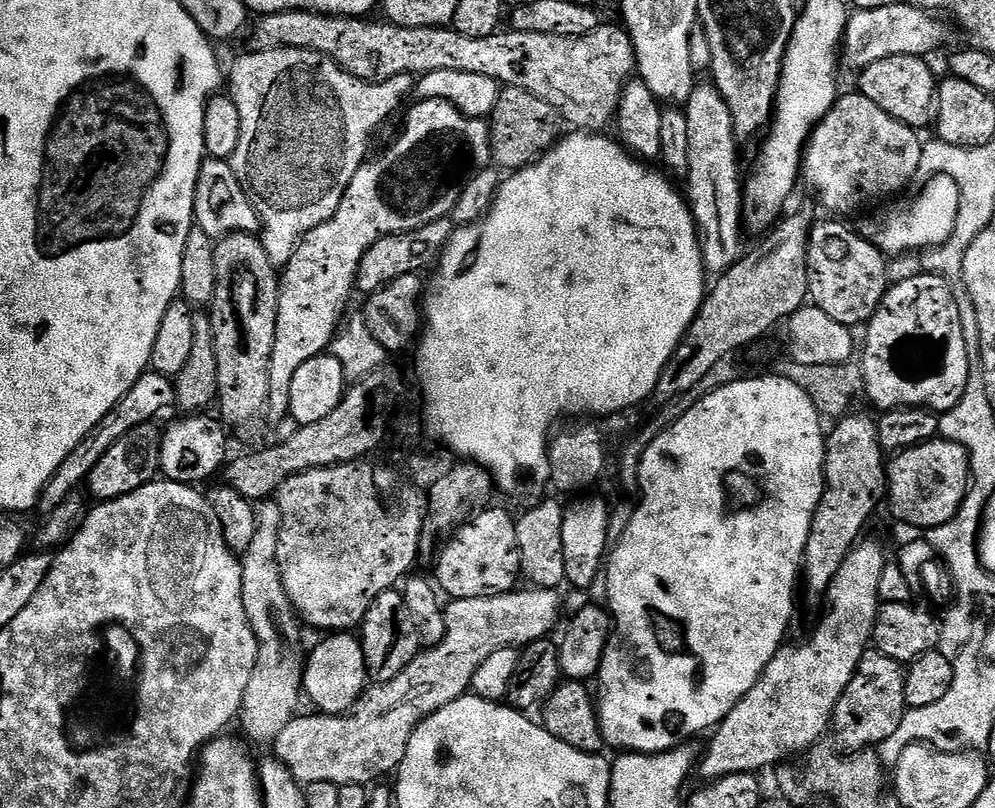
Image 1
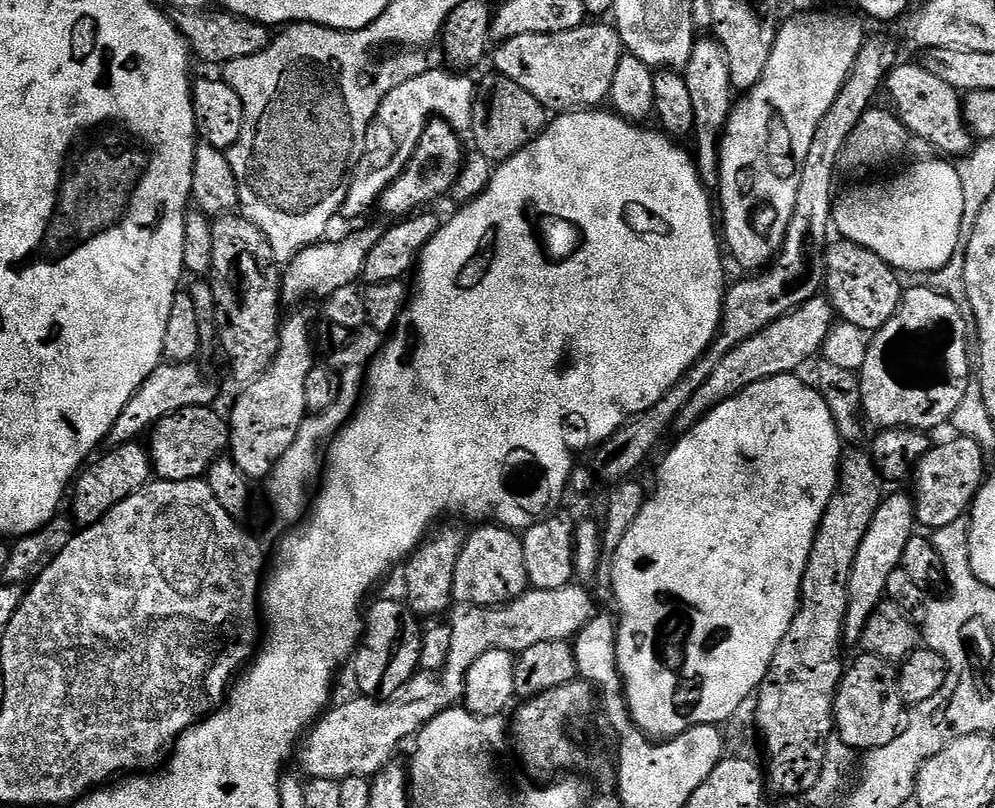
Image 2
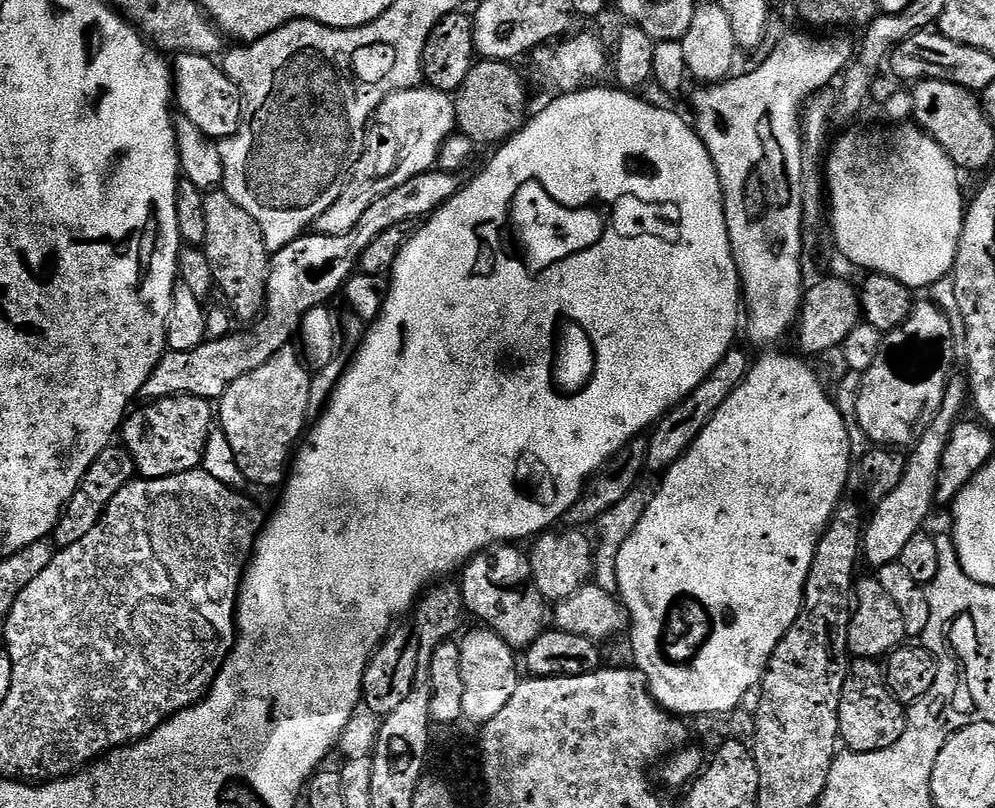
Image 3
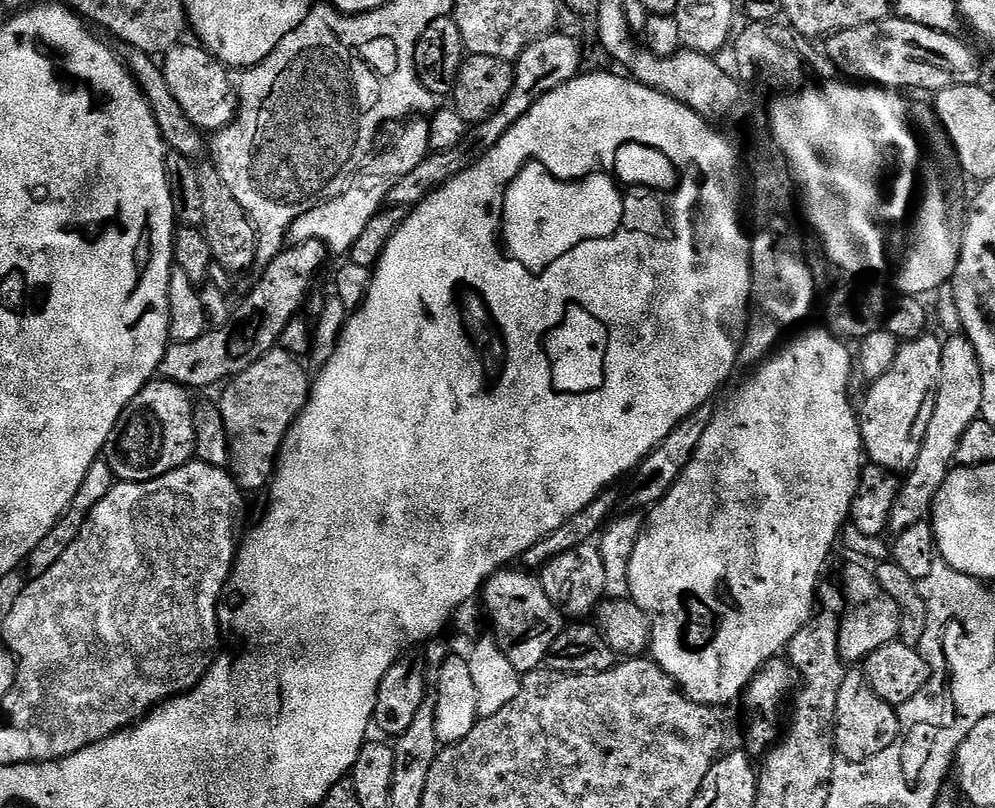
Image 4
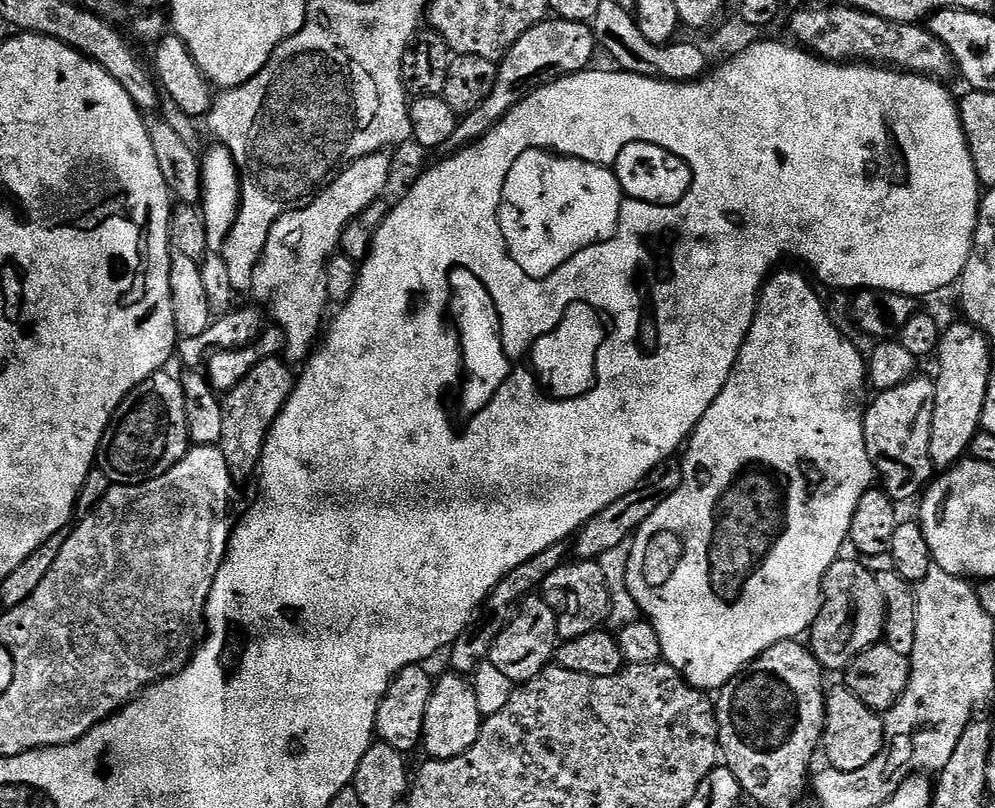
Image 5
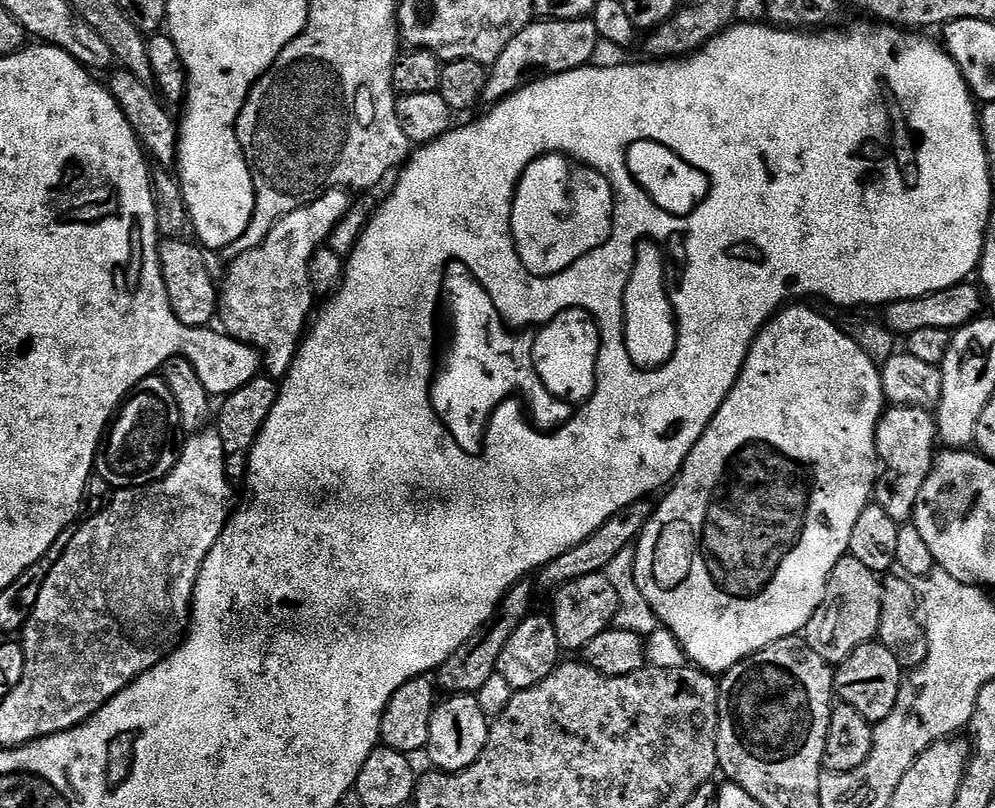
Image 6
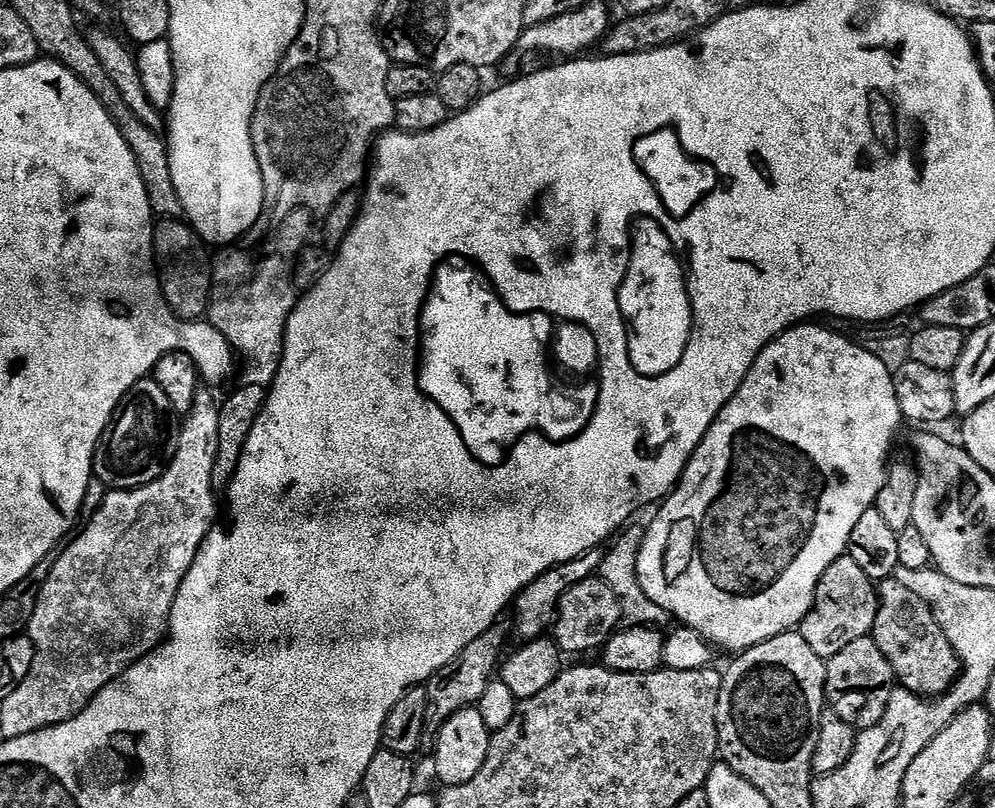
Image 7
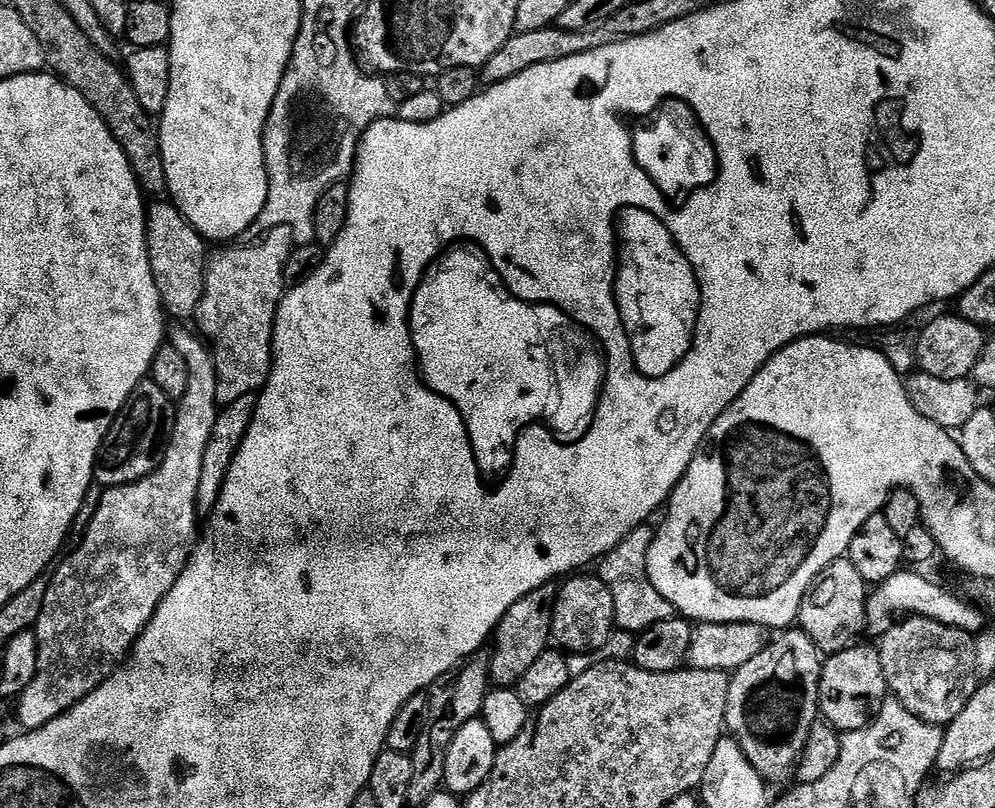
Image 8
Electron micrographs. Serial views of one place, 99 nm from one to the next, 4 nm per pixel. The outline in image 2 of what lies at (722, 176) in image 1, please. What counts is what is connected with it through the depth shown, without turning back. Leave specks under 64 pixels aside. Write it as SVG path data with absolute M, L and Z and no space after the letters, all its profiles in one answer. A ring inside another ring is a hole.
M700 38L692 45L688 63L682 69L686 86L690 90L690 99L694 101L694 159L696 169L705 185L716 186L720 182L720 137L728 124L728 116L734 107L734 89L730 78L730 66L719 40Z

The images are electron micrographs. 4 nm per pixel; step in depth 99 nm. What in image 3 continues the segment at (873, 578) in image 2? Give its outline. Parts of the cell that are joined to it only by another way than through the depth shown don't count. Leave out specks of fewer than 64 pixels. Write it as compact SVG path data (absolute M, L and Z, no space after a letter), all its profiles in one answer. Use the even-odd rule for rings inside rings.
M953 378L948 382L948 389L944 395L944 402L932 425L928 427L928 433L917 442L908 456L906 474L902 474L902 482L894 489L894 494L882 498L876 505L872 514L872 521L867 521L862 532L862 556L865 561L869 560L876 570L895 564L899 561L906 542L922 532L924 523L928 520L932 508L936 504L936 487L940 481L940 467L946 454L949 437L953 428L961 419L960 411L964 403L969 403L970 388L959 378Z

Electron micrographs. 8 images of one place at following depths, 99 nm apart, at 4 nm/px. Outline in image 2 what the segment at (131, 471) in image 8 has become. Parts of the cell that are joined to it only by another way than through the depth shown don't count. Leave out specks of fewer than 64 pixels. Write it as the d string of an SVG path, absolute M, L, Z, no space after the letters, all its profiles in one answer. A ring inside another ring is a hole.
M212 406L178 410L155 424L150 432L150 455L153 473L159 479L174 482L199 480L207 473L208 467L228 448L230 424L225 417L223 420L216 410Z

